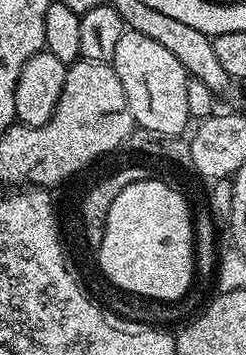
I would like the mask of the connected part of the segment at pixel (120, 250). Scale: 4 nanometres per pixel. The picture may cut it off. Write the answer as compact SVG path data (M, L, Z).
M156 178L119 190L105 219L101 247L95 252L108 283L147 300L177 302L195 281L193 219L190 201L177 200Z

